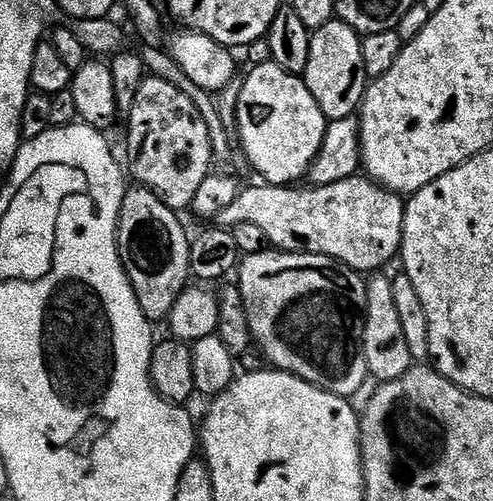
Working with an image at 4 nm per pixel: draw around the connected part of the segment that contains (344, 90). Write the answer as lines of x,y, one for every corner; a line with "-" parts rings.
333,20
311,31
309,60
302,75
306,88
325,114
328,122
353,117
364,101
364,91
370,79
362,64
361,35
350,24

